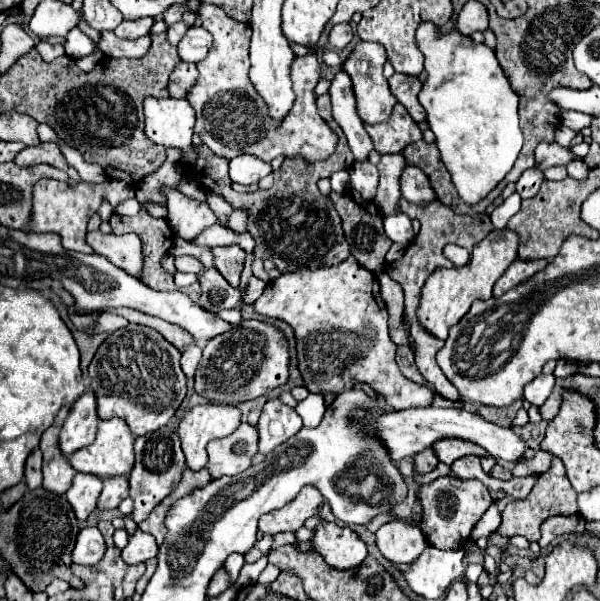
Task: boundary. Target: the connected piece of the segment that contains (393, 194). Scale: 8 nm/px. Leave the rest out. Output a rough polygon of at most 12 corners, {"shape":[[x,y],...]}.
{"shape":[[403,154],[381,156],[375,204],[381,214],[395,214],[401,198]]}

